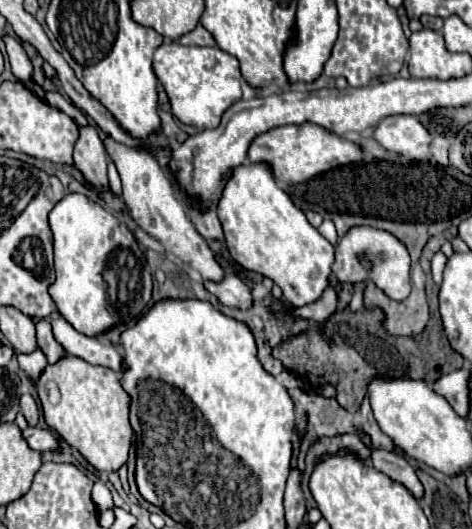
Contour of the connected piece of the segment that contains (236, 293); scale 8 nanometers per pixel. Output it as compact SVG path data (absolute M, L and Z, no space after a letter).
M227 273L221 281L205 281L205 287L227 307L237 309L249 309L253 303L253 291L249 285L245 285L243 279L239 279L233 273Z

